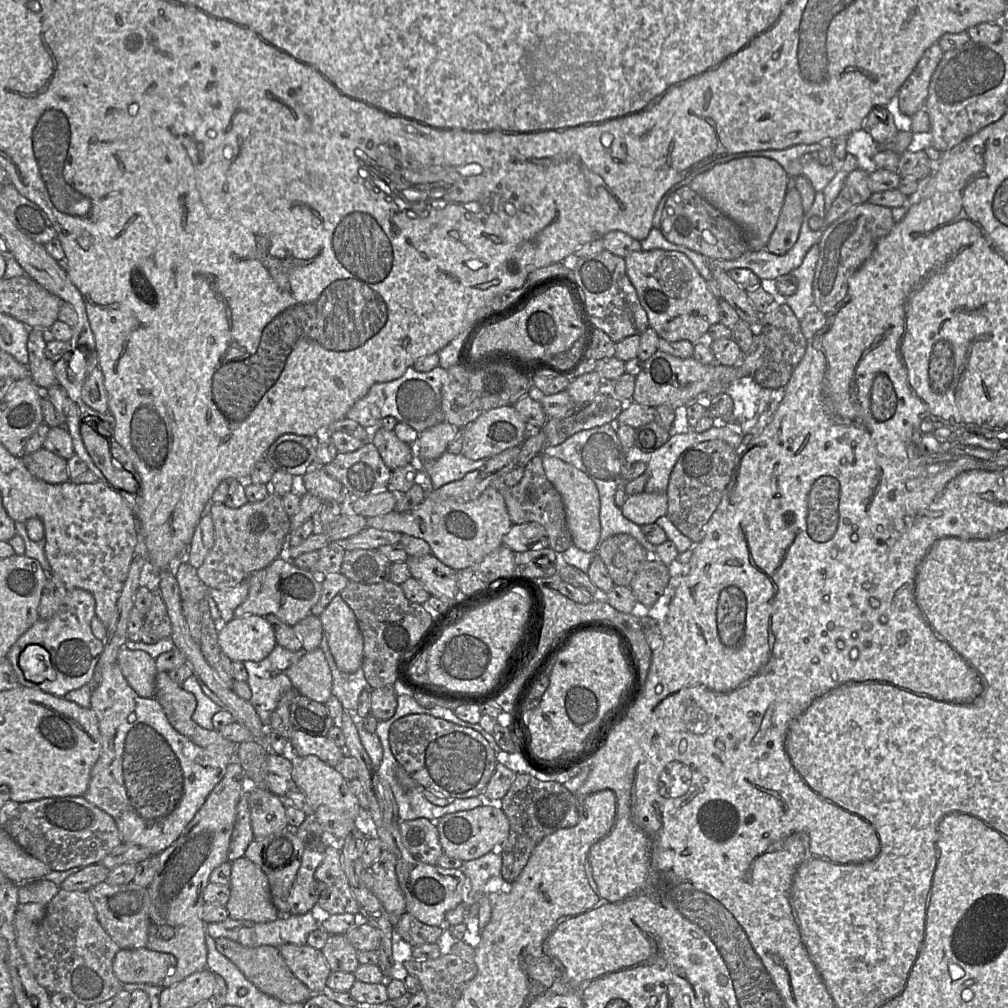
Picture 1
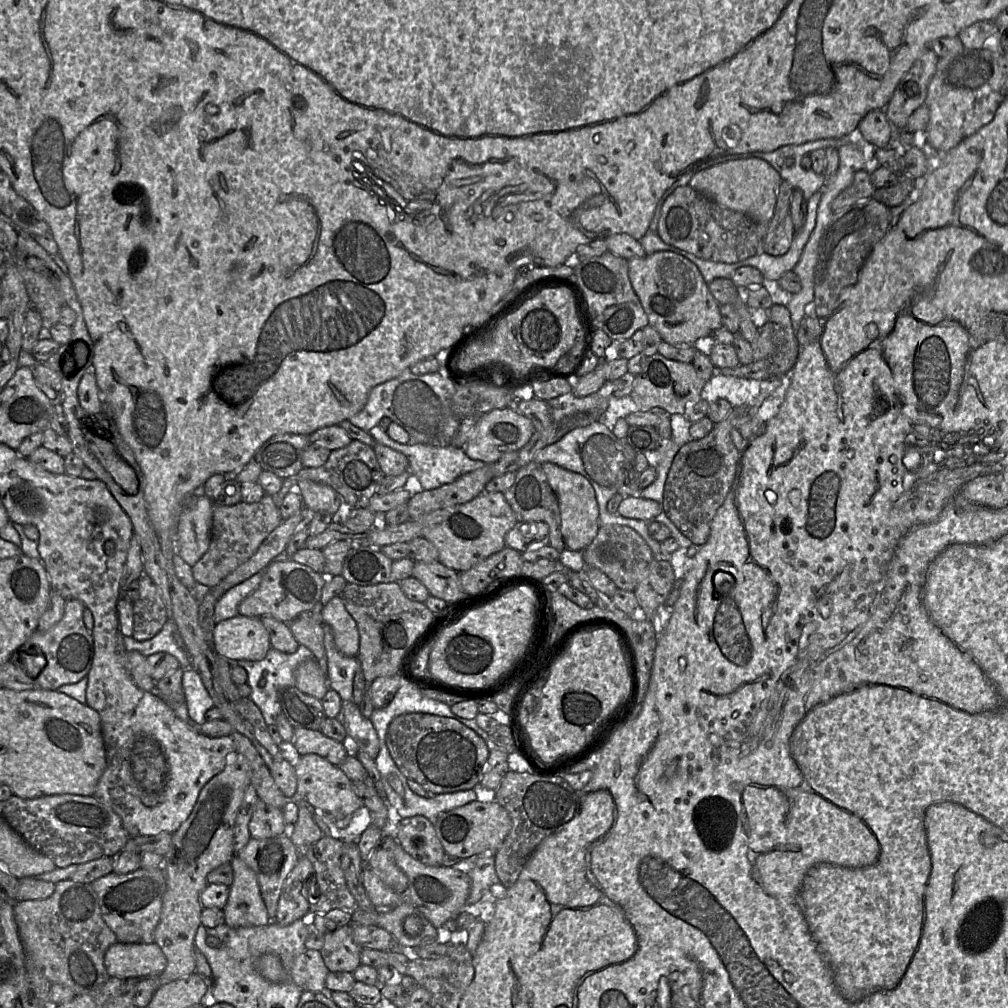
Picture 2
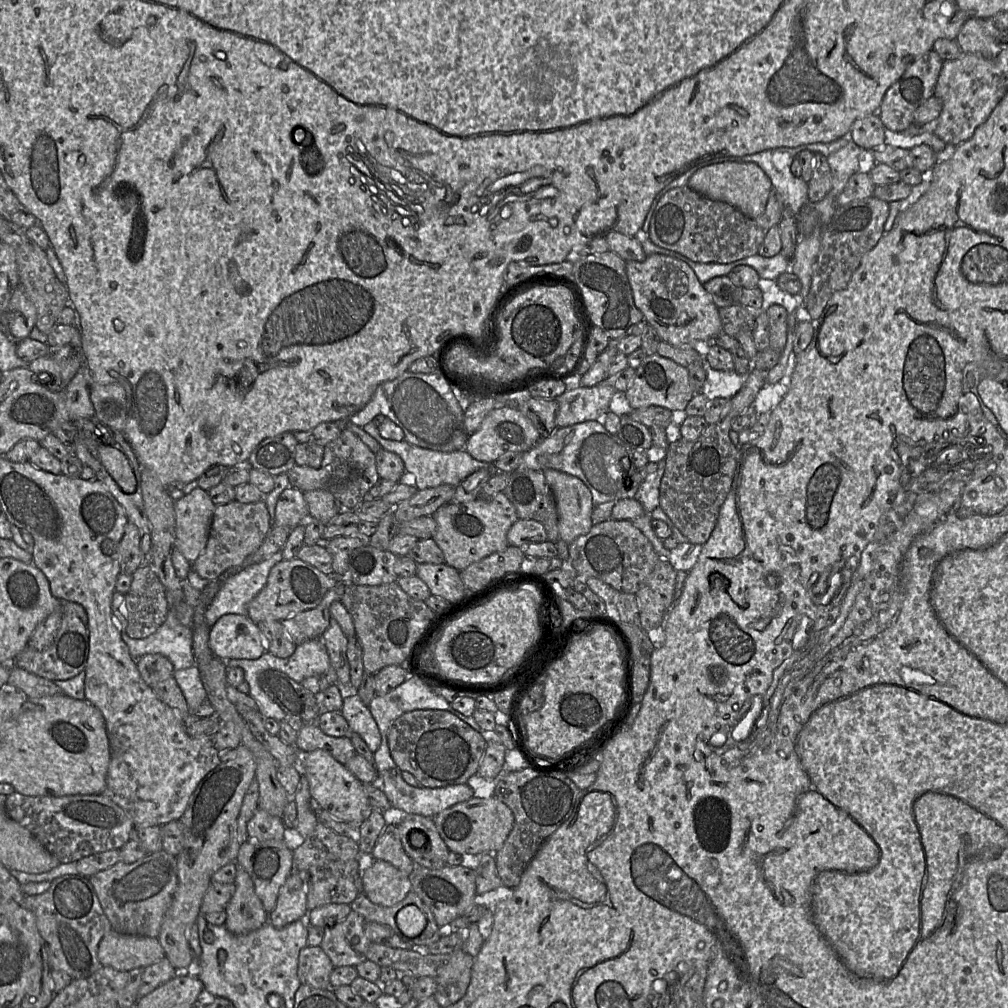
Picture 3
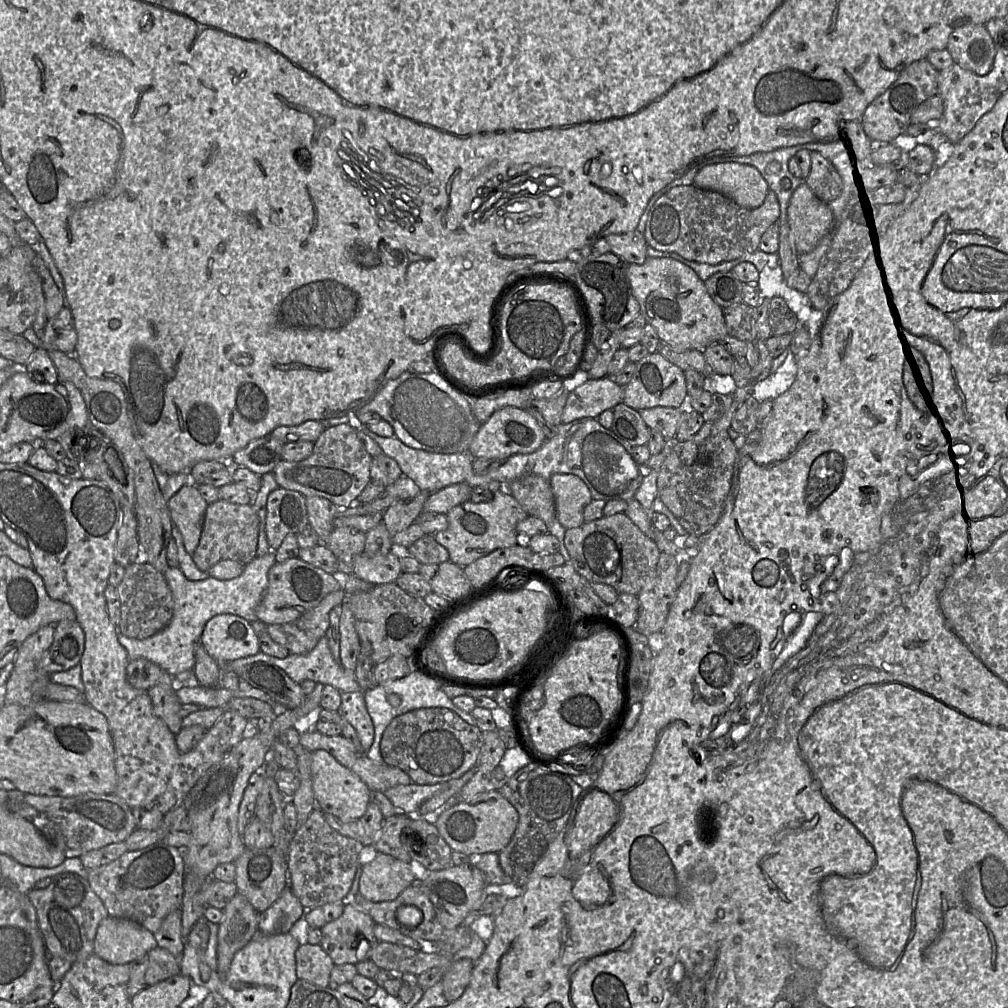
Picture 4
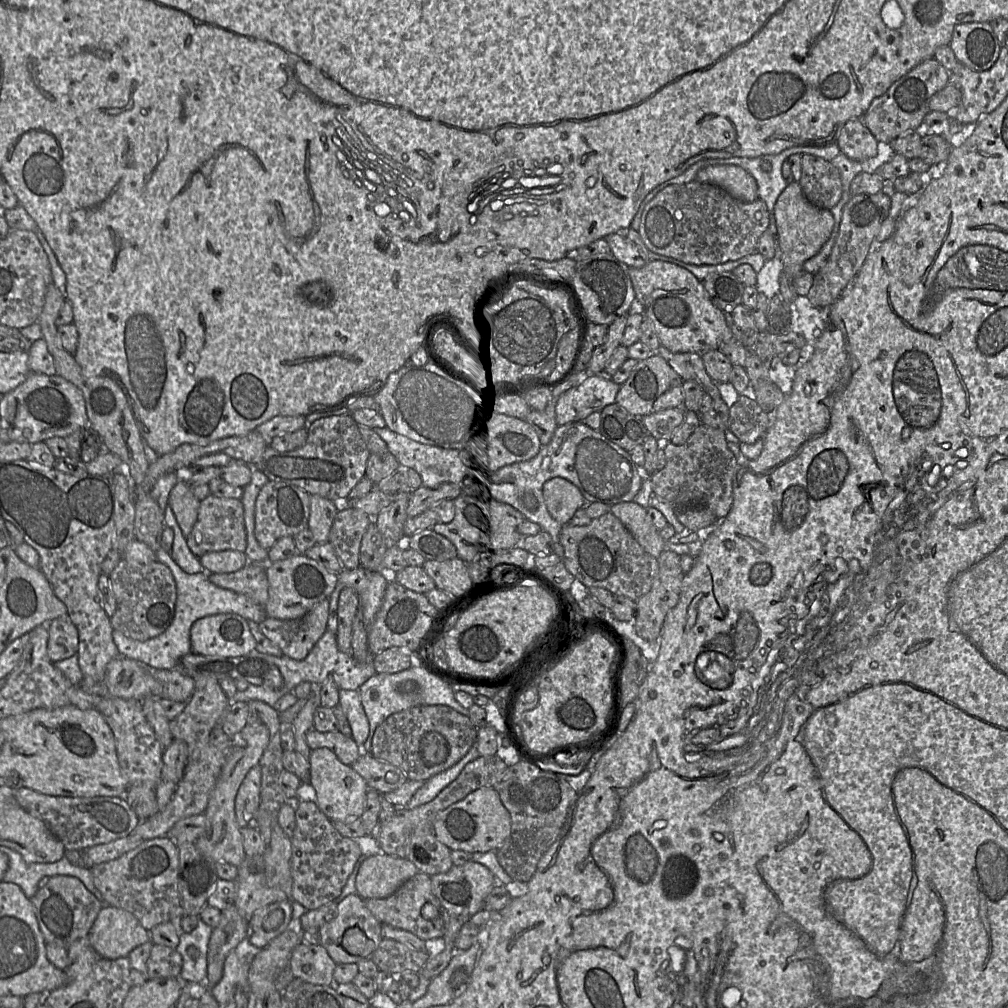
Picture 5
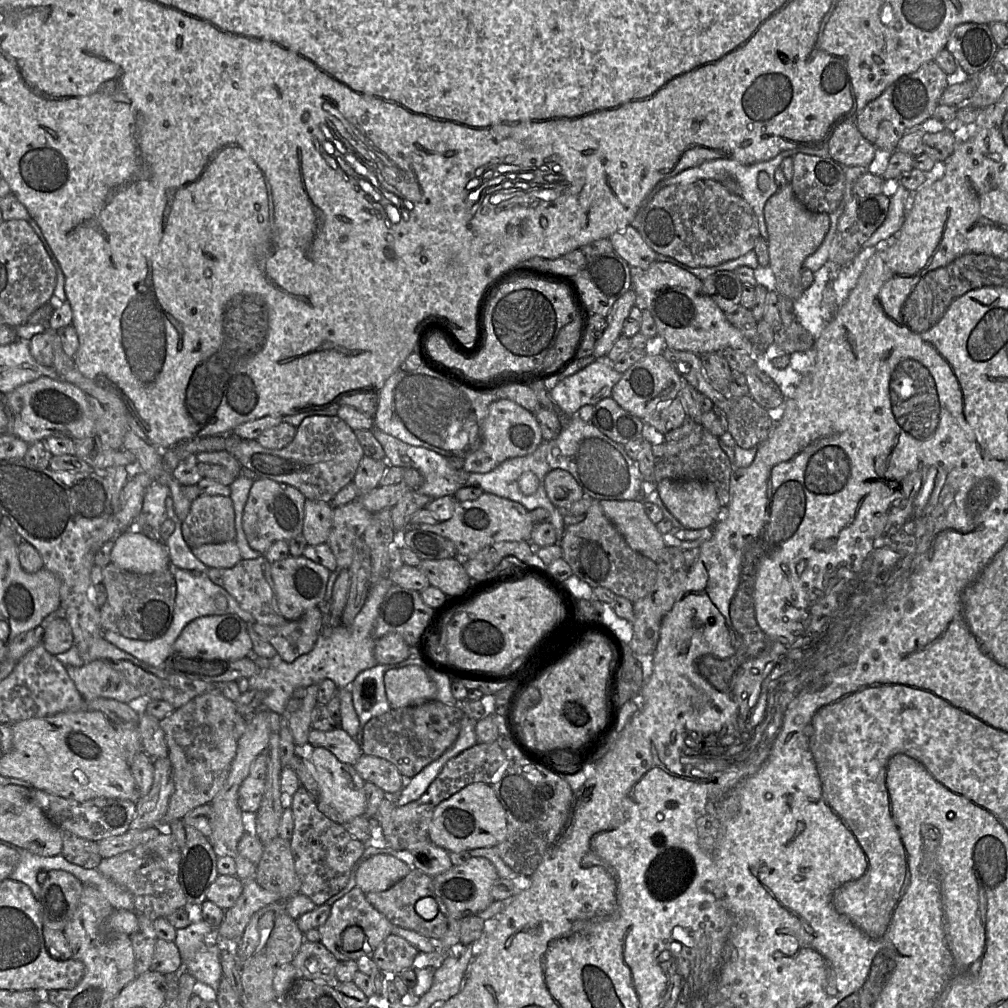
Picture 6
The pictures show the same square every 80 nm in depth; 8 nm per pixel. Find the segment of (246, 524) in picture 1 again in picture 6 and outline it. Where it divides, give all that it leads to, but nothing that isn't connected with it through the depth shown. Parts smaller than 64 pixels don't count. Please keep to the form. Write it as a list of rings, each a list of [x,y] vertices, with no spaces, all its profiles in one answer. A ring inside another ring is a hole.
[[[200,495],[191,501],[188,515],[181,522],[182,536],[192,549],[205,544],[235,541],[235,512],[230,497]]]

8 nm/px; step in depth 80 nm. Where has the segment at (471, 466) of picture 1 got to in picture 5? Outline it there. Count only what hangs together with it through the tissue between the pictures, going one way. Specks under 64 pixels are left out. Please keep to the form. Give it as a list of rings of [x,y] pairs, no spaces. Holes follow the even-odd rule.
[[[389,428],[373,429],[386,443],[388,452],[392,454],[401,468],[413,469],[421,478],[421,486],[429,489],[441,484],[484,483],[489,473],[468,473],[461,468],[461,455],[456,451],[447,451],[417,443],[405,436],[392,432]]]

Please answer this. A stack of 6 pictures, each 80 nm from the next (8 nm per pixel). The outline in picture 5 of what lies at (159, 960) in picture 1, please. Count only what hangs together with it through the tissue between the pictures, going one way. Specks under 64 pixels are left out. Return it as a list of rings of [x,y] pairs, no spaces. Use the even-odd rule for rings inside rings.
[[[108,905],[102,907],[88,936],[93,949],[107,959],[126,957],[136,947],[151,941],[150,931],[147,931],[133,914]]]

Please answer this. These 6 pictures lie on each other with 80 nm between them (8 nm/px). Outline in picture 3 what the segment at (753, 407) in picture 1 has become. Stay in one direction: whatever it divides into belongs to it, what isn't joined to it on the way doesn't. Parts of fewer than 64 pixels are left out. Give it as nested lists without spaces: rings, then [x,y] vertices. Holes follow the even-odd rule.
[[[703,360],[706,371],[706,380],[701,392],[709,401],[715,398],[732,399],[742,388],[746,375],[740,375],[734,371],[719,371],[711,368]]]

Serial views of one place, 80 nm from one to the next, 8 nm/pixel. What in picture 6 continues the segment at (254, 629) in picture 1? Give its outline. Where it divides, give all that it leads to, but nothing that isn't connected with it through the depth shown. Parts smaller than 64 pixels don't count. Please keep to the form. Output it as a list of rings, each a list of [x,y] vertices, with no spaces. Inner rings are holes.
[[[235,614],[210,615],[189,622],[173,645],[173,652],[184,652],[202,658],[238,660],[250,654],[252,641],[246,631],[246,624]]]

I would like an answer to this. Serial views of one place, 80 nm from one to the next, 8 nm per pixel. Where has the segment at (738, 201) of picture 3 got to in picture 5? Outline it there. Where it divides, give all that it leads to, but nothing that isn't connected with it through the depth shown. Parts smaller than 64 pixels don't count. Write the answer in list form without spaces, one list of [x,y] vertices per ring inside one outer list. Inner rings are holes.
[[[711,165],[698,171],[695,181],[713,184],[742,202],[758,199],[754,177],[736,165]]]

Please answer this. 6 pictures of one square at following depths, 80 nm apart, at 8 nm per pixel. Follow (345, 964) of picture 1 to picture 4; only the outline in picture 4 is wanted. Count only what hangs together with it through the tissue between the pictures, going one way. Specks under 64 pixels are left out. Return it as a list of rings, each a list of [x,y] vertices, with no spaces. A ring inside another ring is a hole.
[[[352,902],[346,903],[343,914],[321,928],[321,947],[331,957],[335,965],[357,964],[370,960],[378,944],[374,934],[375,921],[367,913],[357,908]]]

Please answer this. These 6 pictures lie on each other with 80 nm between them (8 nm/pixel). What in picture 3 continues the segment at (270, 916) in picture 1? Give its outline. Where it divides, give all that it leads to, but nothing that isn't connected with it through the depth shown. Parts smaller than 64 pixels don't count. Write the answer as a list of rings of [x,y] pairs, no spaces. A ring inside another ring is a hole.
[[[237,866],[235,892],[227,903],[225,928],[234,935],[244,935],[268,922],[268,914],[255,893],[249,874]]]

